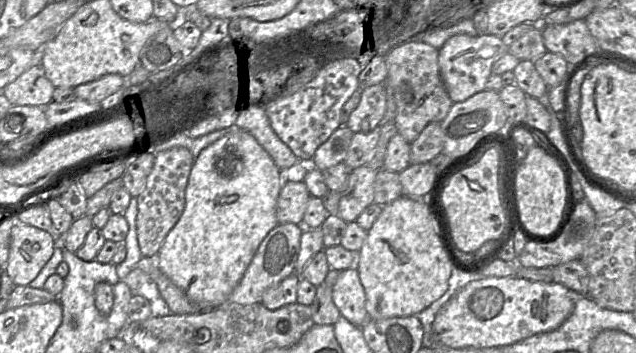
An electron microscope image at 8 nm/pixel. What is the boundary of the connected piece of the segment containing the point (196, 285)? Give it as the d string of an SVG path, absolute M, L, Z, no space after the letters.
M235 127L195 158L185 195L185 209L169 231L157 254L158 268L200 311L220 307L237 287L260 243L279 225L277 200L283 185L283 172L268 152L248 132Z

